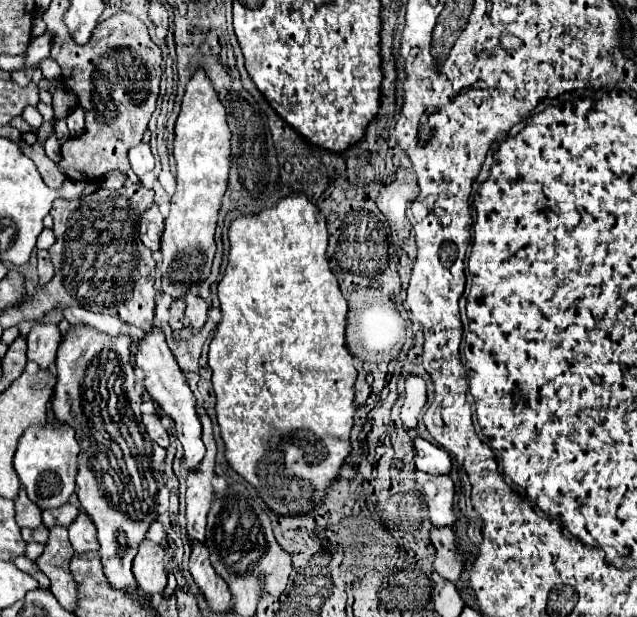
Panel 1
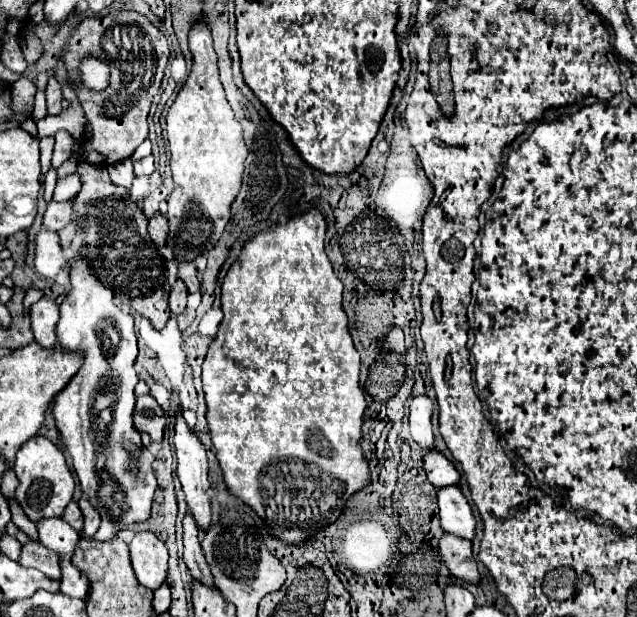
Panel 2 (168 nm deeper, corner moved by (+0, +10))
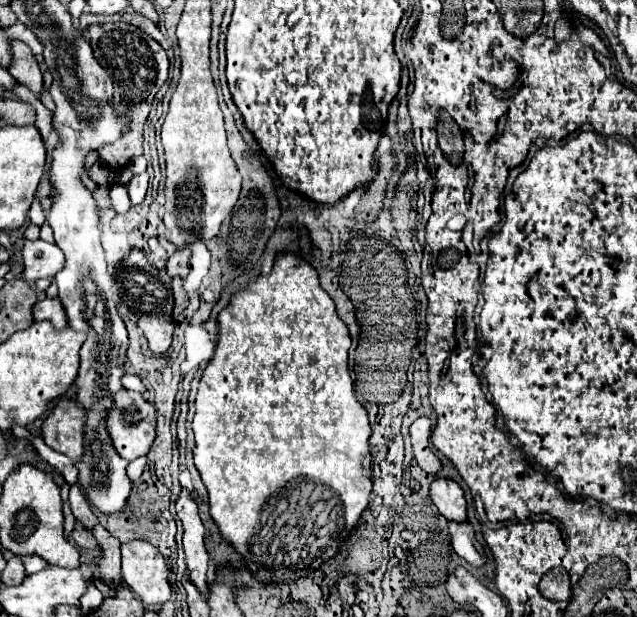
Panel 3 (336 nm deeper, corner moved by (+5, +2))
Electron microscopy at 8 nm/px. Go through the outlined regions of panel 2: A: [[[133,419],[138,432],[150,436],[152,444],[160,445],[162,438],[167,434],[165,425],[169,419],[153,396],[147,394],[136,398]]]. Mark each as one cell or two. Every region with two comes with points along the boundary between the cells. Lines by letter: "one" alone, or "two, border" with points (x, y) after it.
A: one

